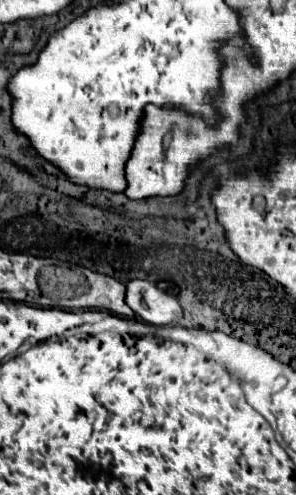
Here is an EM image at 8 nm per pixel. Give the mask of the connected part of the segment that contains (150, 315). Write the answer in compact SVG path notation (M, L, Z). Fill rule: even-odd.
M131 280L127 284L127 304L137 316L149 324L165 326L181 320L183 308L179 300L147 280Z

